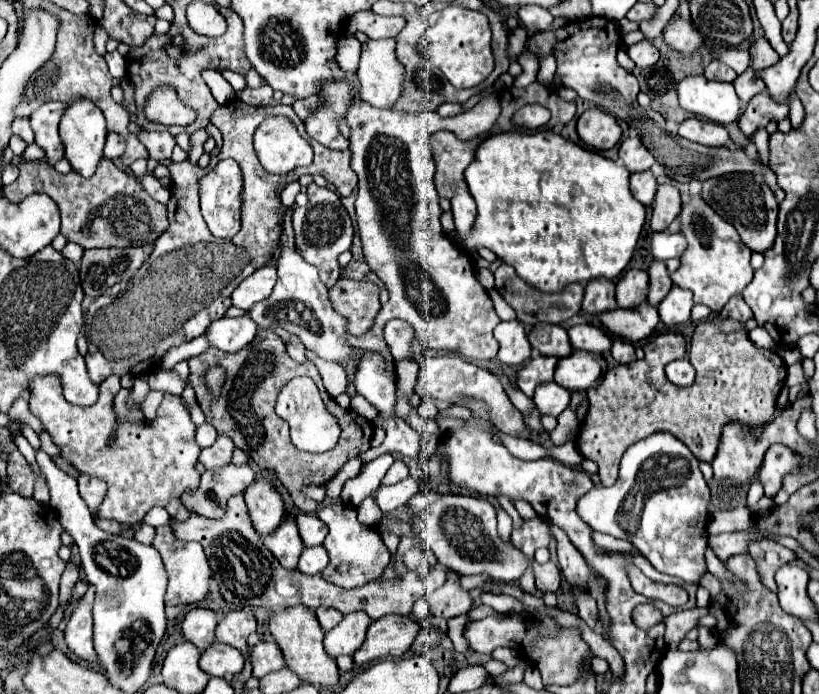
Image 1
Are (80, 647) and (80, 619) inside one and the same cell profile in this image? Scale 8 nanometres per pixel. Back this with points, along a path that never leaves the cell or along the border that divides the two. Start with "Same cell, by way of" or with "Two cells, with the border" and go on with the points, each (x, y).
Same cell, by way of (73, 632)

